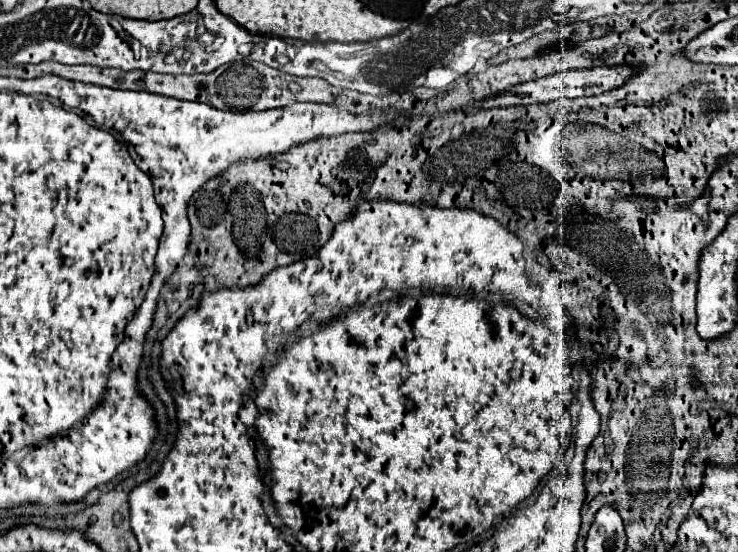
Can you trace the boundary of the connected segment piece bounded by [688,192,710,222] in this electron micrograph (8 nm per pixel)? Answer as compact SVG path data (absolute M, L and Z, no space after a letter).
M704 192L700 198L696 198L694 202L690 202L690 204L688 204L690 212L698 214L698 218L700 218L702 222L706 222L706 220L708 220L708 198L710 198L710 194L708 194L708 192Z

